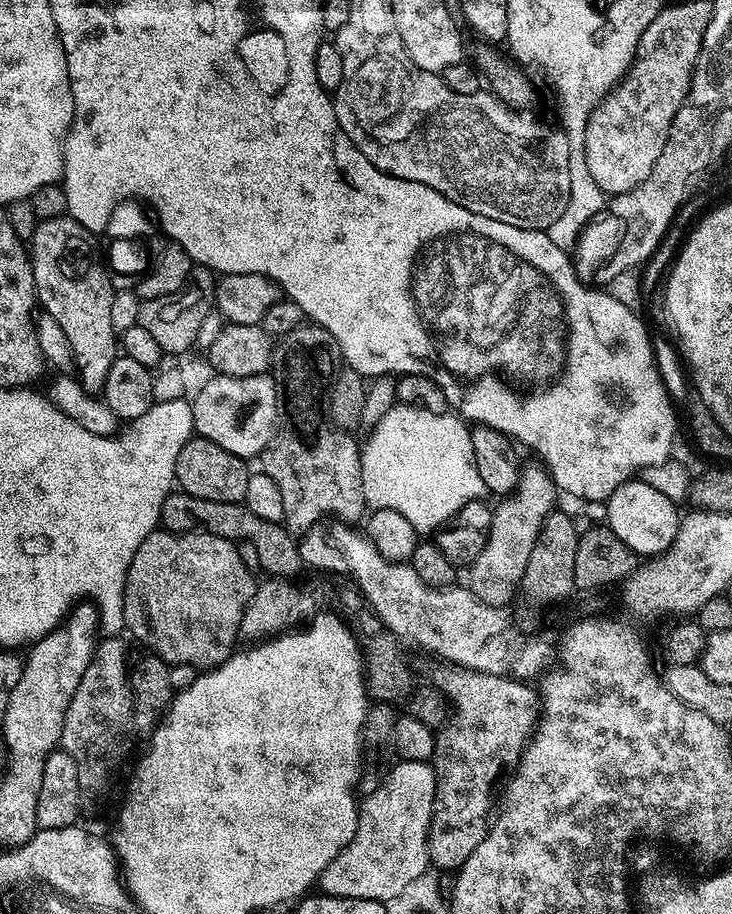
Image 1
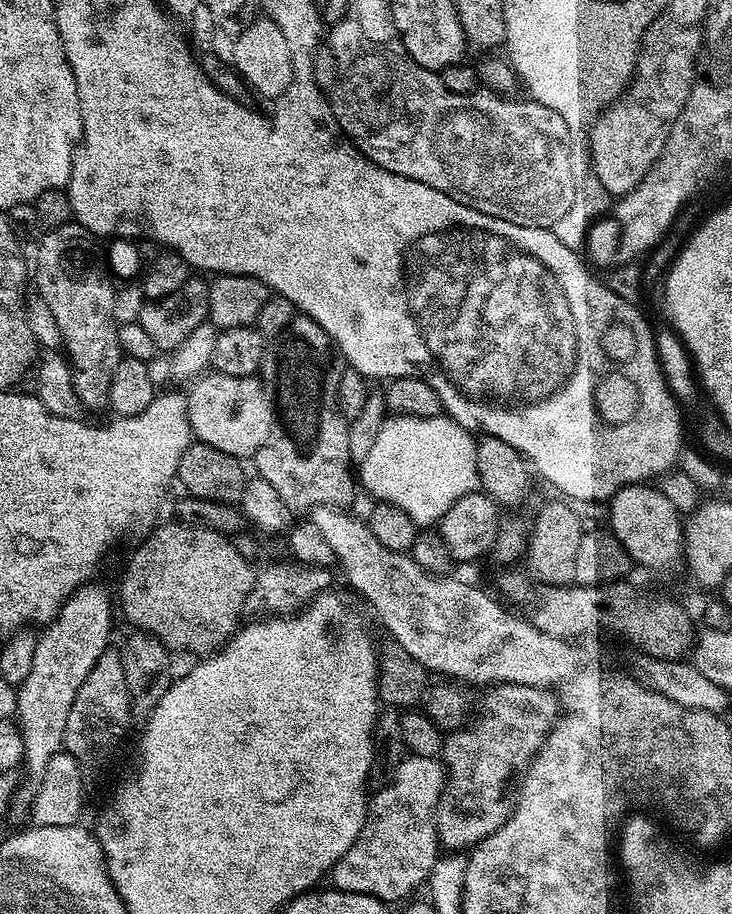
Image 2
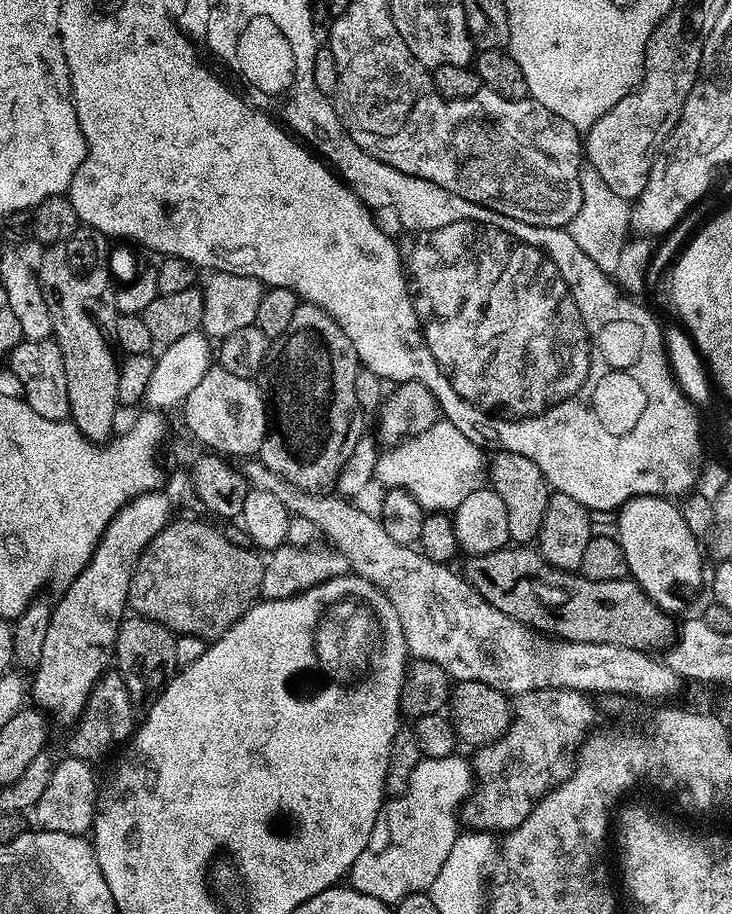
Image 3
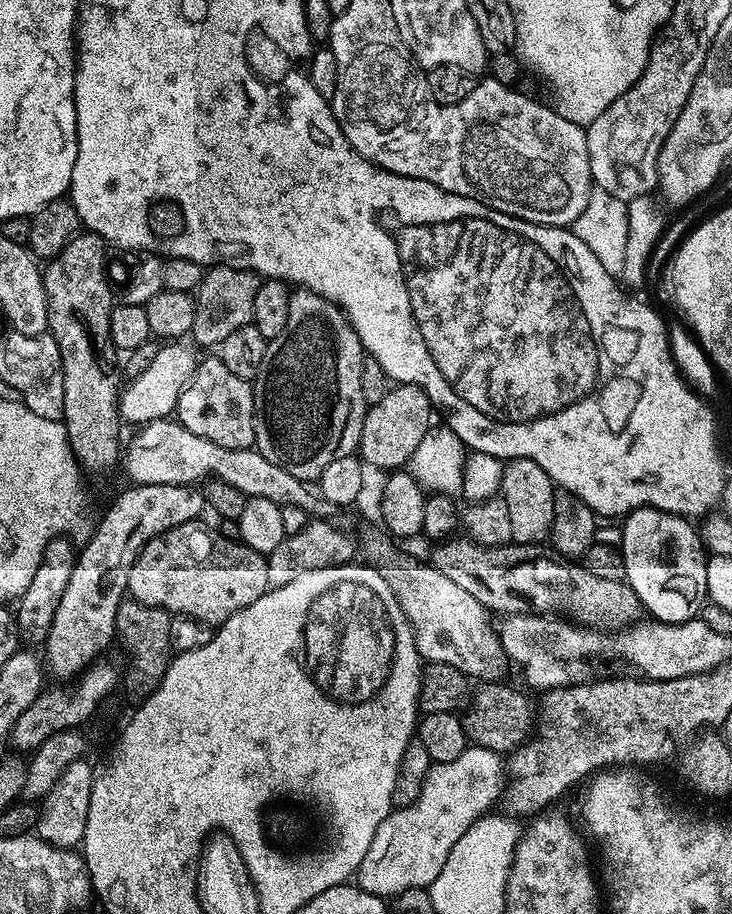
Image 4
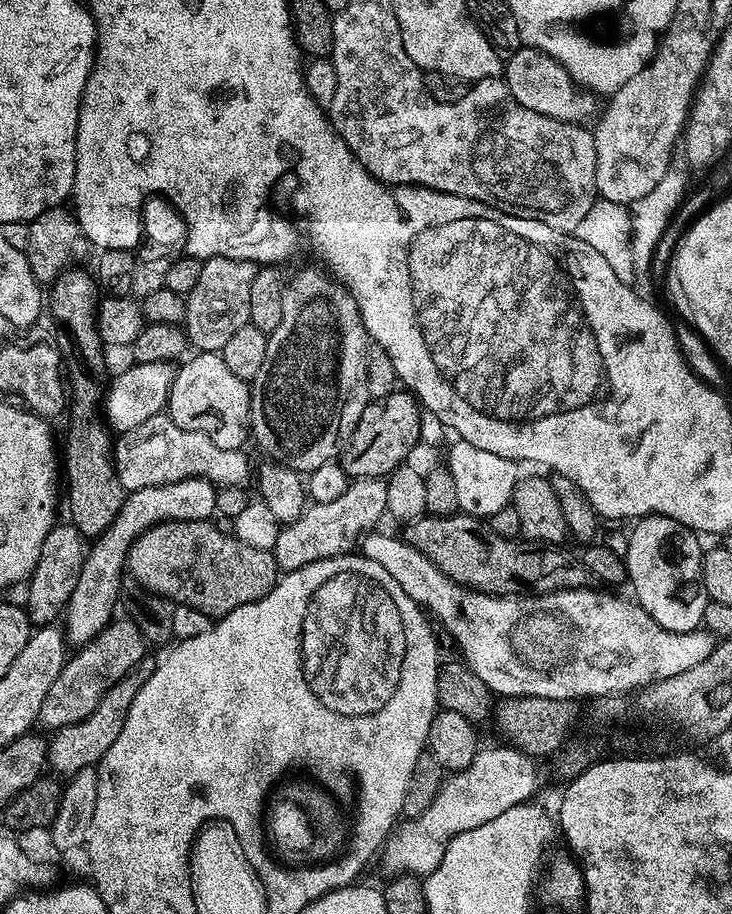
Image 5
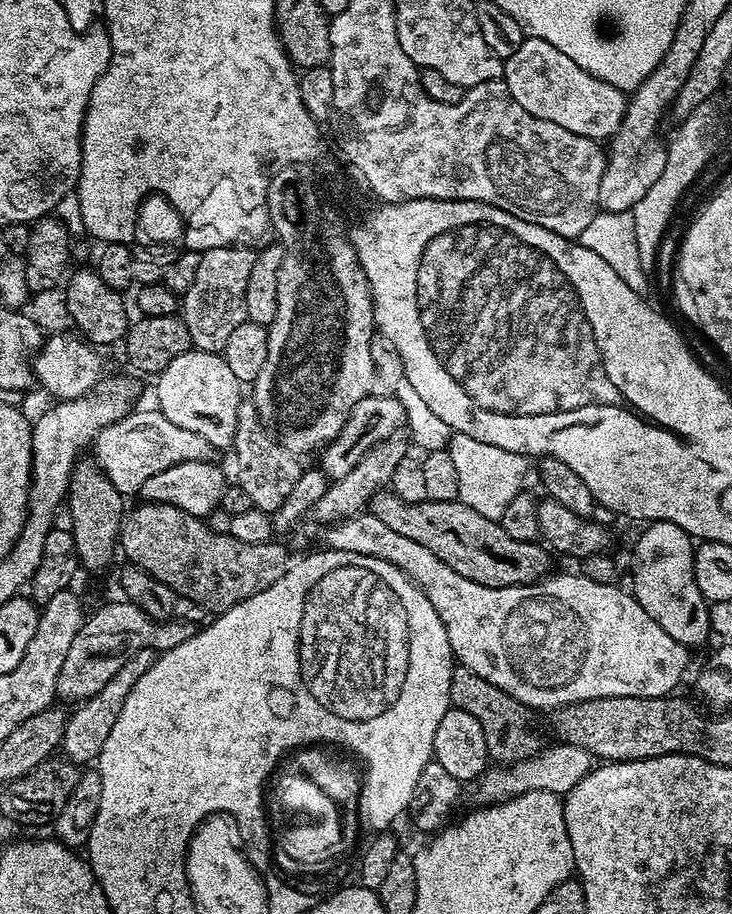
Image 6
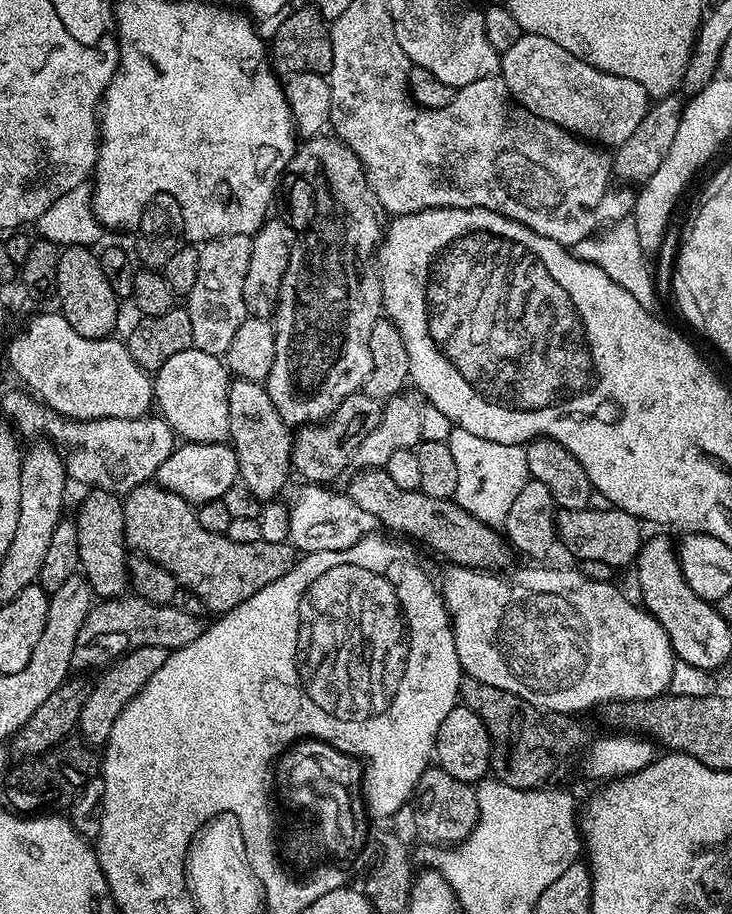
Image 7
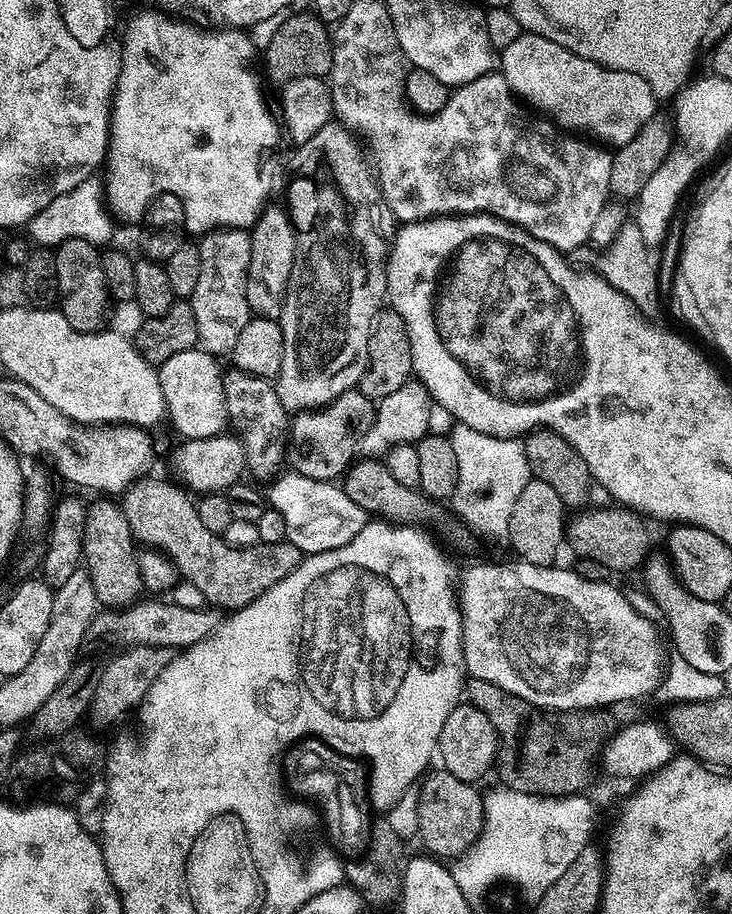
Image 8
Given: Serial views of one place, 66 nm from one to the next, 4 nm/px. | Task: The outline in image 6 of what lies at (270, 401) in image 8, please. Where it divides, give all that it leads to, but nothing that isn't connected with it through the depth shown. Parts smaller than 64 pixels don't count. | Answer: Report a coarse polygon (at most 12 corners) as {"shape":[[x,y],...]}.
{"shape":[[251,402],[240,405],[235,483],[269,514],[302,464]]}

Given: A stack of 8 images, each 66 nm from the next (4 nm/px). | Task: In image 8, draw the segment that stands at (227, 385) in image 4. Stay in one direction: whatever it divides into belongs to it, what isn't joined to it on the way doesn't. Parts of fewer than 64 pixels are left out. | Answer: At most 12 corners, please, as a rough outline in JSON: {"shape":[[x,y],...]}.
{"shape":[[197,346],[159,365],[184,440],[229,427],[224,372]]}

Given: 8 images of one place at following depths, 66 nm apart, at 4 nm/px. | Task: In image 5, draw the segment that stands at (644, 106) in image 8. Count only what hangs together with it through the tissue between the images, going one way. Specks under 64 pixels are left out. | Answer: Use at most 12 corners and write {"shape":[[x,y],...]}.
{"shape":[[522,46],[504,81],[520,105],[584,124],[600,110],[556,59]]}

